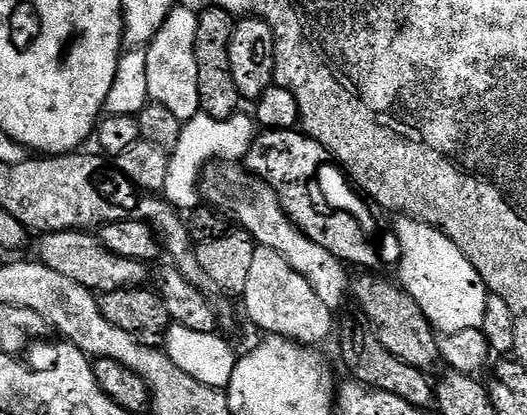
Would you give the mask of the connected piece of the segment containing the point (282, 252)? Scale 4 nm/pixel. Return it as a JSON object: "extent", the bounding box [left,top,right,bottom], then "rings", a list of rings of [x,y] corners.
{"extent":[200,161,352,311],"rings":[[[213,161],[203,170],[200,181],[200,198],[205,205],[214,207],[227,219],[235,218],[237,225],[250,233],[258,246],[272,248],[284,259],[308,284],[312,284],[312,292],[324,300],[329,310],[341,311],[342,301],[348,298],[352,282],[346,279],[347,267],[332,256],[325,248],[314,244],[306,235],[300,233],[290,222],[277,199],[276,192],[264,180],[250,174],[245,165],[225,161]]]}

